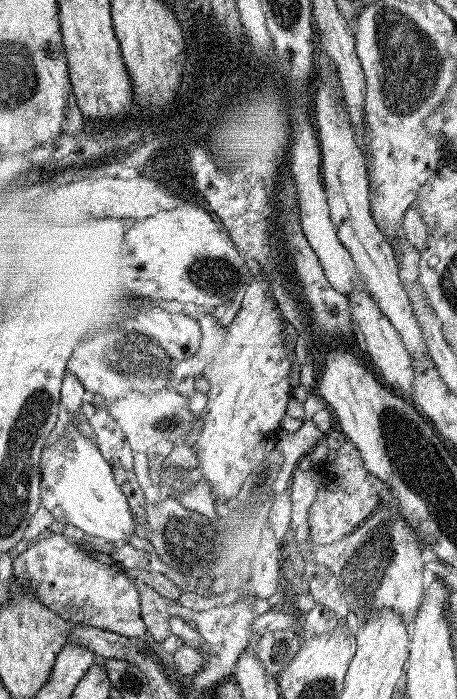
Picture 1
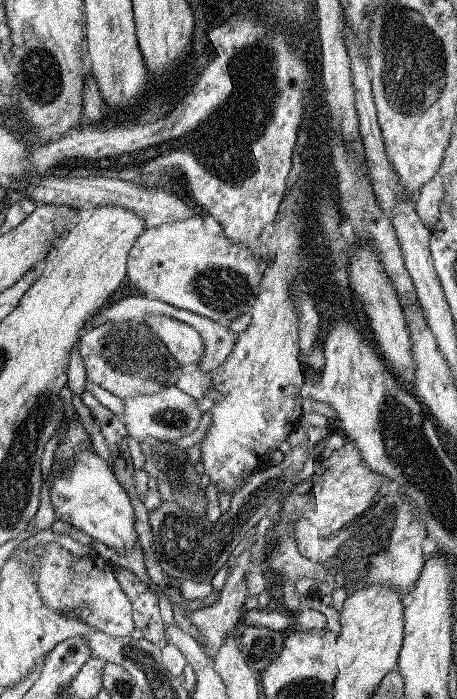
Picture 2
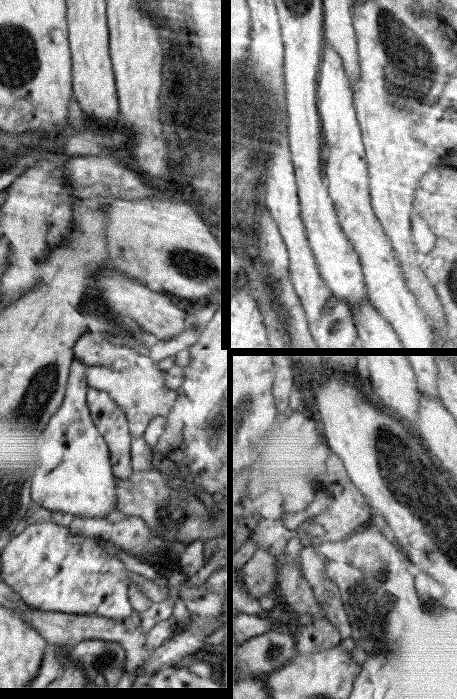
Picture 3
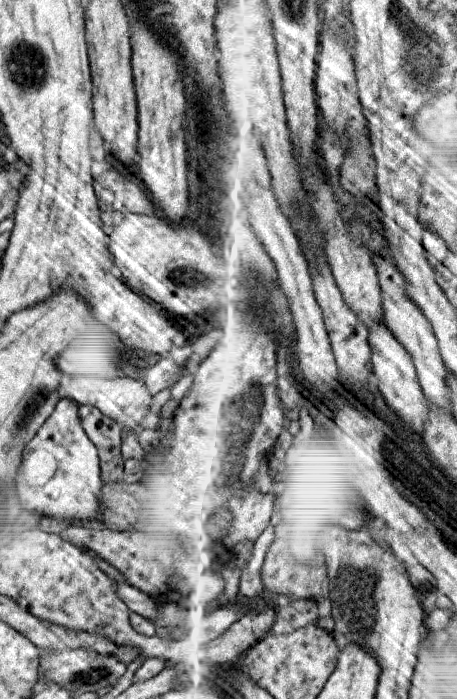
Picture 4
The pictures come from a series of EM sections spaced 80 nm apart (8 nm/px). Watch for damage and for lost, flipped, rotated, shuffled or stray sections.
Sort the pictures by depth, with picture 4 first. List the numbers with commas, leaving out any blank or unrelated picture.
4, 3, 1, 2

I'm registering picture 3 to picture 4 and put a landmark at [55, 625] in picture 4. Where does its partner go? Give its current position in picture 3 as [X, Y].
[59, 618]

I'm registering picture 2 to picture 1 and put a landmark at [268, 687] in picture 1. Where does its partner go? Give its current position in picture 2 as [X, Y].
[245, 685]

